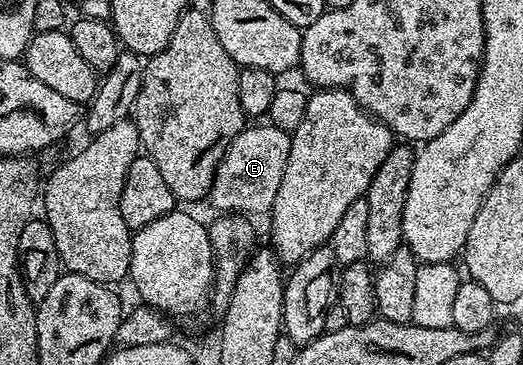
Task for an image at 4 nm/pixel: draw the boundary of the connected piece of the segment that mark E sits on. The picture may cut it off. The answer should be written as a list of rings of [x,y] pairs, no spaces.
[[[270,122],[256,124],[259,124],[256,128],[244,127],[243,132],[237,134],[237,138],[233,138],[227,153],[221,158],[219,169],[215,171],[209,203],[216,208],[216,213],[267,214],[273,206],[273,198],[277,198],[277,189],[281,187],[281,178],[289,162],[291,133],[276,128]]]

